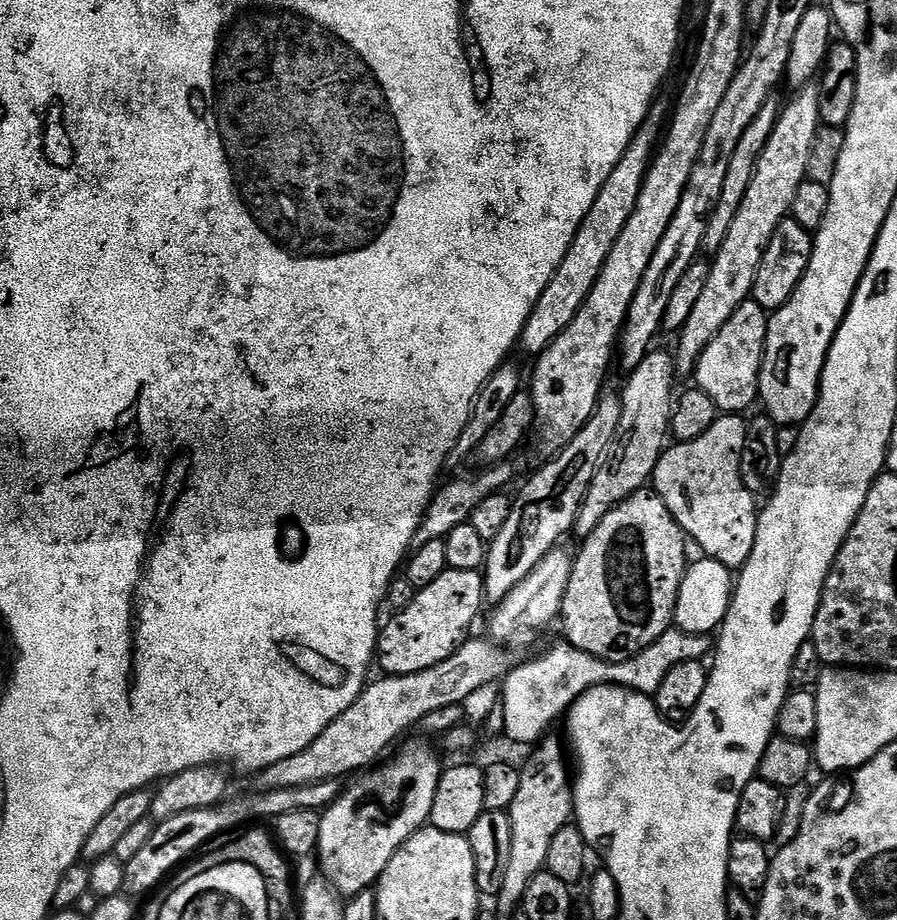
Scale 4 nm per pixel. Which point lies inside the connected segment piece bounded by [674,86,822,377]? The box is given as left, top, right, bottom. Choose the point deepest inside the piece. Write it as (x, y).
(782, 168)

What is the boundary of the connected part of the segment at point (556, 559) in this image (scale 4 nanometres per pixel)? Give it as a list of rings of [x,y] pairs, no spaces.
[[[563,546],[552,548],[536,566],[531,574],[518,582],[504,600],[495,605],[496,613],[492,616],[491,639],[501,646],[513,646],[514,643],[530,643],[536,632],[540,632],[553,619],[560,615],[560,607],[570,582],[574,563],[573,553]]]

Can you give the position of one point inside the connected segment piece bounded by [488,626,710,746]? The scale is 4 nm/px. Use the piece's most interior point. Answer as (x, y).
(533, 694)

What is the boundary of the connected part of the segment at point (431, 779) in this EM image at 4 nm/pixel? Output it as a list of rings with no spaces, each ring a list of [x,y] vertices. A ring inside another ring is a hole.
[[[412,740],[393,760],[385,759],[379,766],[357,775],[352,785],[341,791],[330,807],[323,809],[316,852],[320,856],[323,879],[327,880],[341,897],[351,898],[367,892],[379,881],[390,858],[410,837],[429,823],[434,806],[434,794],[442,771],[442,763],[420,740]]]

